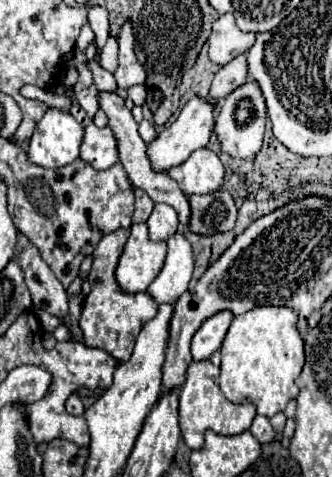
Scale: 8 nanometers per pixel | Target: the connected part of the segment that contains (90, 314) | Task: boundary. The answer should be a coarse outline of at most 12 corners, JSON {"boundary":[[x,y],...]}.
{"boundary":[[129,228],[101,238],[89,272],[79,328],[85,346],[131,358],[157,314],[147,292],[127,294],[111,270]]}

